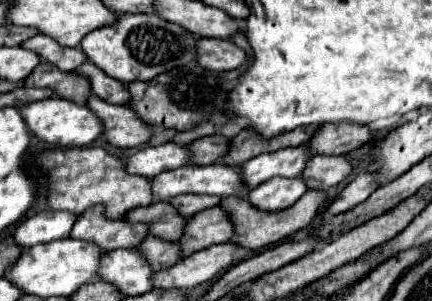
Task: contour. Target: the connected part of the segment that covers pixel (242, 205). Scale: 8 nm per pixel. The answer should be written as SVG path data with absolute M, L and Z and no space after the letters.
M307 191L303 197L299 197L299 201L295 205L291 205L285 211L259 211L255 207L249 205L247 199L237 199L237 197L223 197L221 199L221 207L223 211L229 215L235 235L229 239L229 243L241 247L241 249L249 249L249 251L259 251L265 249L267 245L279 243L281 239L297 233L299 229L309 227L309 223L313 221L313 217L317 215L317 211L321 209L321 205L327 201L327 193L323 191Z

